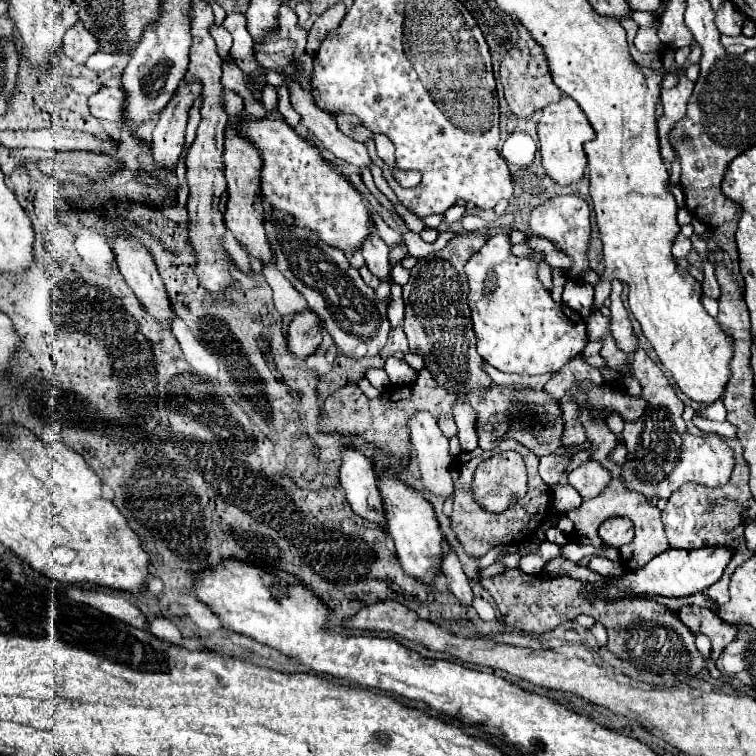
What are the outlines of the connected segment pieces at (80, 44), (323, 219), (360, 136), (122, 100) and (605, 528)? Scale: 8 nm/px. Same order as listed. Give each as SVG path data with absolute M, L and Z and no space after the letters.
M78 20L74 26L68 28L66 36L64 36L64 54L76 62L86 62L88 56L96 54L100 50L100 44L96 44L96 38L90 30L86 30L86 26L82 24L82 20Z
M278 110L270 112L266 118L256 120L254 116L244 116L240 124L240 132L244 138L252 140L262 154L262 196L274 208L282 212L290 212L294 224L308 226L312 232L350 256L356 248L360 248L364 236L370 230L370 212L358 190L338 174L328 162L322 160L316 146L308 140L300 138L282 118Z
M334 114L334 120L336 120L338 130L342 134L354 138L356 142L366 142L368 138L372 138L370 130L366 126L362 126L358 116L354 116L354 114Z
M102 88L90 96L90 110L96 118L108 122L122 122L126 108L126 92L122 88Z
M608 518L600 524L598 528L600 532L600 538L606 546L614 546L614 548L620 548L620 544L628 544L632 542L632 536L634 536L634 524L632 520L628 518Z

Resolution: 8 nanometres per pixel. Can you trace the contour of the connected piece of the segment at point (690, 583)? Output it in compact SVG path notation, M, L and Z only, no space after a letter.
M708 546L700 550L676 550L670 548L662 554L658 554L652 562L648 562L640 572L626 572L624 578L612 578L610 582L598 586L598 594L610 600L618 598L628 598L628 596L638 596L638 594L658 594L658 596L670 596L670 598L680 598L680 596L690 596L696 592L708 590L714 582L720 580L724 568L732 560L734 550L728 546Z

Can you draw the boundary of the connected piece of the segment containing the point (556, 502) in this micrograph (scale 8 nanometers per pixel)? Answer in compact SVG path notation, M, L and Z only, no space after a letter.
M558 484L552 488L552 510L558 512L558 514L564 514L568 510L574 510L582 504L580 500L580 494L570 488L570 484Z

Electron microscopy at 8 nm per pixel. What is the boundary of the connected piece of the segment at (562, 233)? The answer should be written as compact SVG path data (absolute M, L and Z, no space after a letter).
M556 196L556 198L550 198L548 202L544 202L542 206L538 206L538 210L534 210L532 218L530 218L530 234L552 240L562 252L566 252L574 260L574 266L570 270L570 278L580 278L580 274L588 268L586 244L590 240L590 208L582 198L578 198L578 196Z

